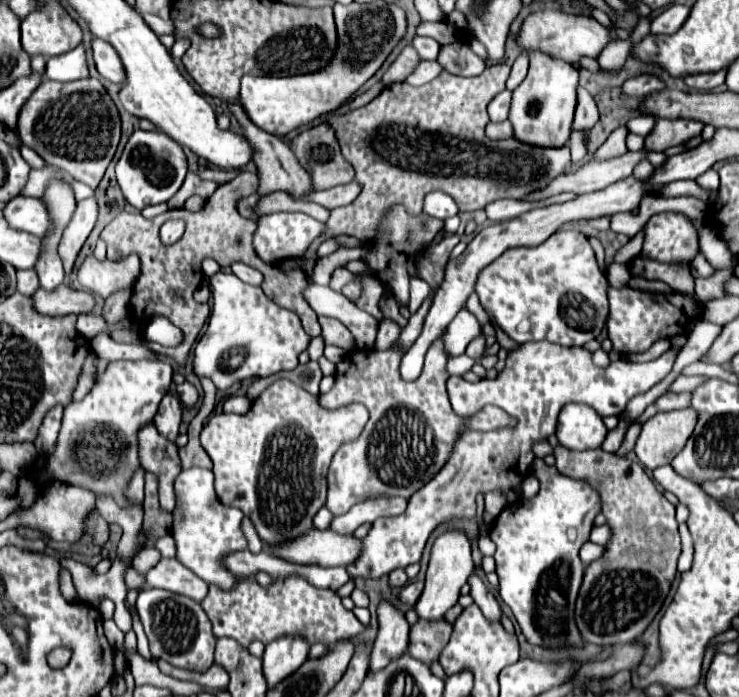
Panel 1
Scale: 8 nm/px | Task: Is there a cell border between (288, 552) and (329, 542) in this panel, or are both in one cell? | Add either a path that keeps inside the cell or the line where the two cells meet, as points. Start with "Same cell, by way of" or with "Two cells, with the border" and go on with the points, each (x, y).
Same cell, by way of (308, 550)

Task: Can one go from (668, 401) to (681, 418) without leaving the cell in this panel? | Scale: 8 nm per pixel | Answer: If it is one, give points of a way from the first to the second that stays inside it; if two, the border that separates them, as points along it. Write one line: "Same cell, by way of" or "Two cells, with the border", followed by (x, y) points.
Two cells, with the border (642, 425), (647, 422), (647, 419), (651, 419), (657, 413), (665, 413), (665, 411), (674, 411), (675, 409), (687, 409), (687, 407), (691, 406)

